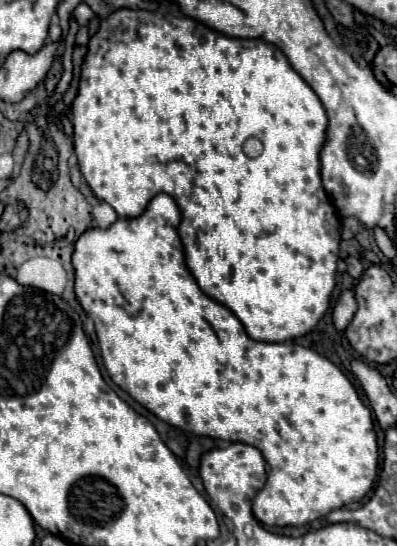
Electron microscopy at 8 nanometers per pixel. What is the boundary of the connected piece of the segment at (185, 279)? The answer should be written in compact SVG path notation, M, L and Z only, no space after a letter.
M159 193L157 197L151 199L145 213L139 215L137 219L119 219L109 229L89 229L75 243L75 253L73 253L75 293L77 293L77 299L81 301L85 313L95 321L95 331L97 331L99 345L101 345L101 357L103 357L105 369L111 375L113 383L117 383L123 391L127 391L137 403L147 407L159 419L163 419L163 421L167 421L167 423L171 423L183 431L213 437L213 439L223 439L223 441L231 441L231 443L239 441L239 443L247 443L251 447L257 447L271 467L265 487L253 499L253 513L265 525L297 527L297 525L305 525L305 523L311 523L315 519L321 519L327 513L341 509L349 503L361 501L377 481L379 447L377 447L377 433L375 433L371 411L359 399L353 383L343 375L343 371L337 365L333 365L329 359L325 359L323 355L319 355L313 349L307 349L307 347L295 345L295 343L253 341L245 333L241 321L225 305L207 297L199 289L197 281L193 279L191 271L185 265L185 251L183 251L183 243L181 243L179 233L177 233L179 223L181 223L181 209L177 207L175 199L165 195L165 193Z

